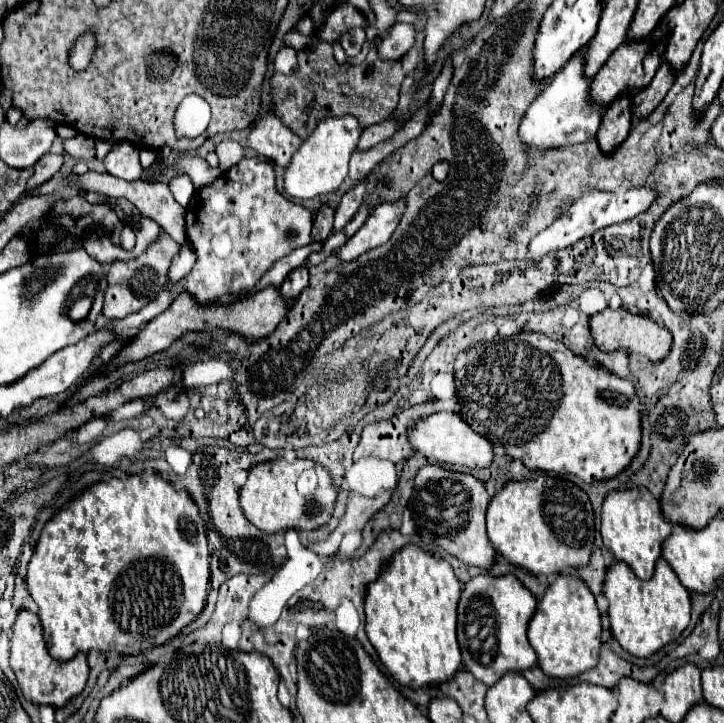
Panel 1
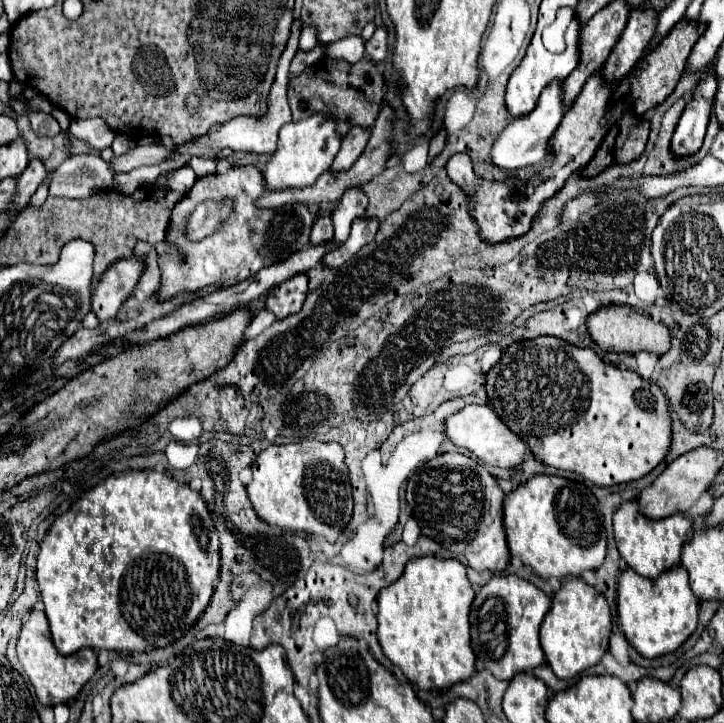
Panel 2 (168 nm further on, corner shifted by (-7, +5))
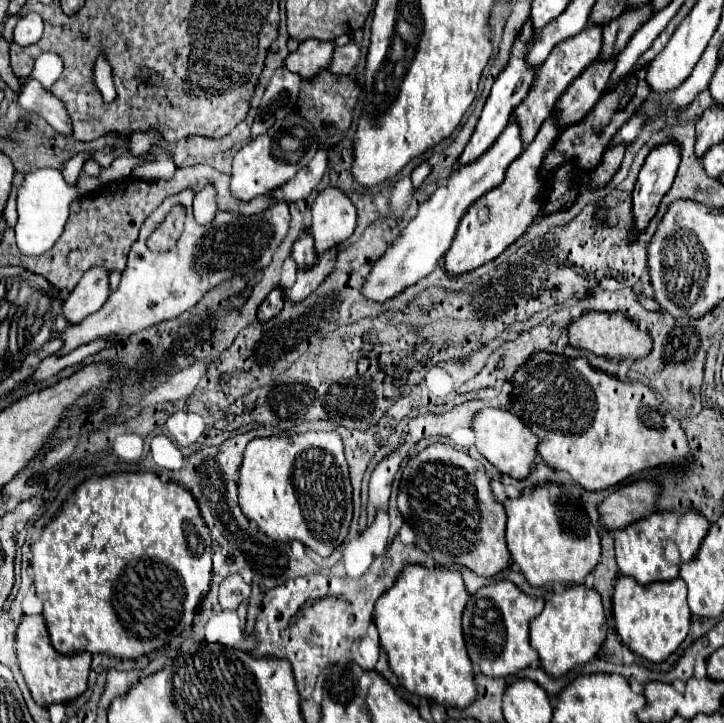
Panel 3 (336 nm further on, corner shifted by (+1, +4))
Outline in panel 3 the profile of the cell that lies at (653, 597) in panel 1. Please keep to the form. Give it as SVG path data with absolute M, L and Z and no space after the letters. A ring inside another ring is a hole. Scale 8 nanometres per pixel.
M621 575L613 593L613 617L619 637L635 655L653 663L665 661L683 643L689 631L691 611L687 607L687 585L681 577L639 585L631 577Z

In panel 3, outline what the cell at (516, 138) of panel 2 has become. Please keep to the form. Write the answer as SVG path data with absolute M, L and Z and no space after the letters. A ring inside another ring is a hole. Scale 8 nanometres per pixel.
M515 119L509 121L507 129L499 135L499 139L493 143L491 149L487 149L479 159L475 159L475 161L459 167L455 173L451 173L449 181L443 187L439 187L419 207L417 217L405 227L403 235L375 263L367 283L363 287L363 293L365 293L367 299L381 303L381 301L401 293L405 287L417 283L421 277L429 275L435 269L435 265L443 259L443 255L451 247L451 241L455 237L459 219L469 209L469 205L473 201L477 201L481 195L485 195L487 191L491 191L497 185L501 185L503 179L505 179L507 167L525 151L525 145L523 145L523 139L521 139L521 131L519 131L519 123L513 123L513 121Z

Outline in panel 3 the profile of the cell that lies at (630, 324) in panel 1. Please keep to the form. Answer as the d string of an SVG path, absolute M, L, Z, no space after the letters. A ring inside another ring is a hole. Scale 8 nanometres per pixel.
M587 311L577 321L569 325L569 343L577 349L587 349L595 355L607 359L639 359L651 353L651 335L641 331L635 321L627 319L623 313L605 313L605 311Z

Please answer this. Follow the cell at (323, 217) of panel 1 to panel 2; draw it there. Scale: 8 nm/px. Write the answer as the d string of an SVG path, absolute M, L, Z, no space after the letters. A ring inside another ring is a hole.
M321 216L315 220L315 226L311 230L311 236L309 236L309 242L313 246L319 246L319 244L325 244L325 242L331 242L333 240L333 226L331 226L331 216Z

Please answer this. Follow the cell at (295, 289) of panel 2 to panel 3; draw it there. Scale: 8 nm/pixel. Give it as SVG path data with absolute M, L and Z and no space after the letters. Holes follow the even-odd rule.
M277 287L277 289L273 289L269 295L267 295L267 299L263 301L263 315L265 317L259 317L259 321L269 321L269 319L273 319L275 315L279 315L279 311L283 309L283 305L285 305L285 299L283 299L283 291L281 291L281 287Z

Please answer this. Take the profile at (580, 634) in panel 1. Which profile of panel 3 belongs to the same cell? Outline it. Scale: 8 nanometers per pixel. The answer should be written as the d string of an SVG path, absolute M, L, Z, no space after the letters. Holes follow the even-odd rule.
M573 585L561 593L553 593L545 603L541 615L531 621L529 629L531 647L539 653L543 671L551 677L561 677L575 665L587 663L597 657L601 643L607 635L601 597L595 589L585 589L583 585Z

